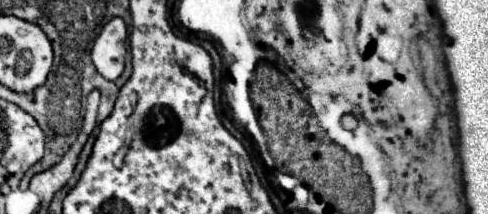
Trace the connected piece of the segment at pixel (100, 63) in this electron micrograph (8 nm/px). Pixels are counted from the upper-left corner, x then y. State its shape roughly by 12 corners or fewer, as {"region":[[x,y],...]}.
{"region":[[111,19],[95,39],[91,57],[109,81],[123,73],[127,29]]}

